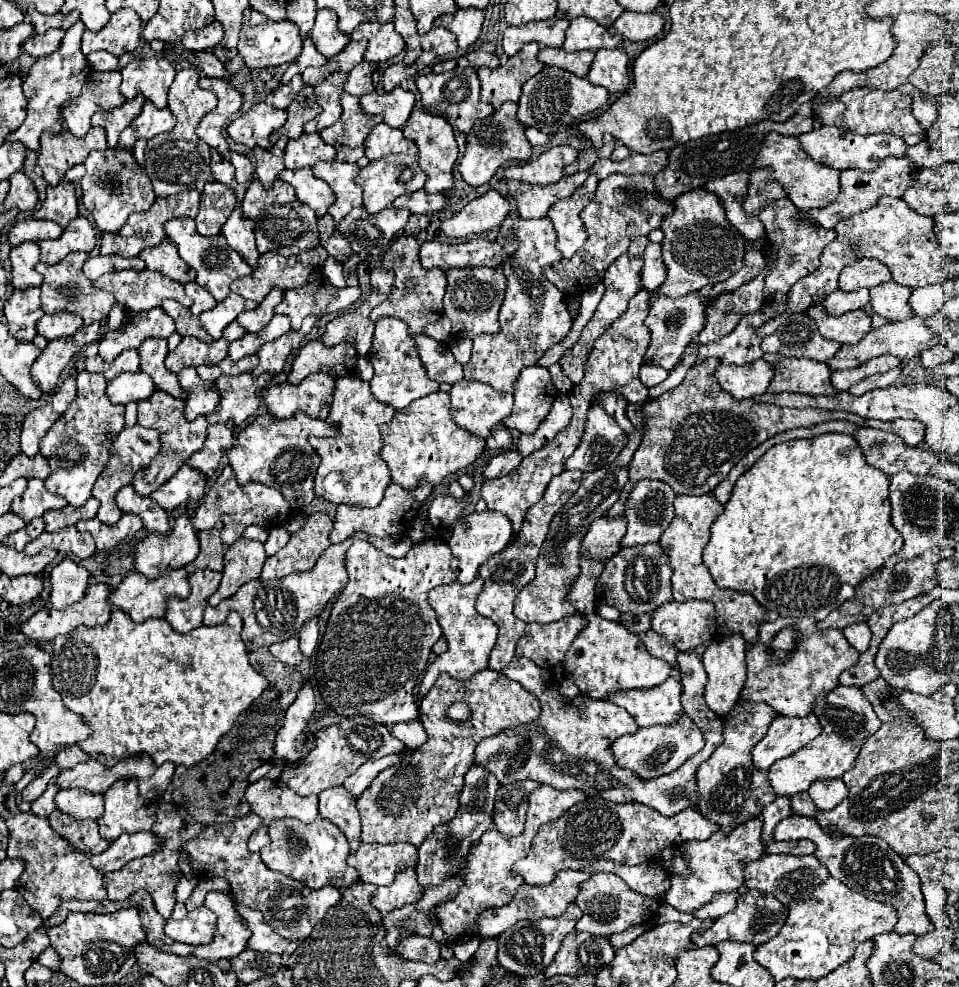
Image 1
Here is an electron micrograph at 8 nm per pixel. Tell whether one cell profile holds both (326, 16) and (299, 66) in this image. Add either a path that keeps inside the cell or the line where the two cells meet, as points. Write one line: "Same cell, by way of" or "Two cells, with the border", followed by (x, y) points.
Two cells, with the border (310, 36), (313, 40), (313, 43), (315, 44), (315, 47), (328, 60)

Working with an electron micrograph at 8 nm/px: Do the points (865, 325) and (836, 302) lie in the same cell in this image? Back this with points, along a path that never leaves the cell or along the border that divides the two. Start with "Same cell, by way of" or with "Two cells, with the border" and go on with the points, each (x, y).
Two cells, with the border (820, 304), (826, 309), (826, 312), (838, 316), (844, 315), (845, 313), (856, 311), (857, 309), (863, 310)

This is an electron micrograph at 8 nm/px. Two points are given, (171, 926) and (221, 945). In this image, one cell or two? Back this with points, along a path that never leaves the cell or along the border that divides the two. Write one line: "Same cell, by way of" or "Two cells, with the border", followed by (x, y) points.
Two cells, with the border (169, 937), (186, 944), (209, 944), (214, 937), (216, 916), (210, 909), (204, 906)

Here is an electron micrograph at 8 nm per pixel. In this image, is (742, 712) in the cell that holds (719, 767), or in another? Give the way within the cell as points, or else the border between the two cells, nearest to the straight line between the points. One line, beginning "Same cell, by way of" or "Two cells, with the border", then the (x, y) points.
Same cell, by way of (735, 754), (734, 738)

